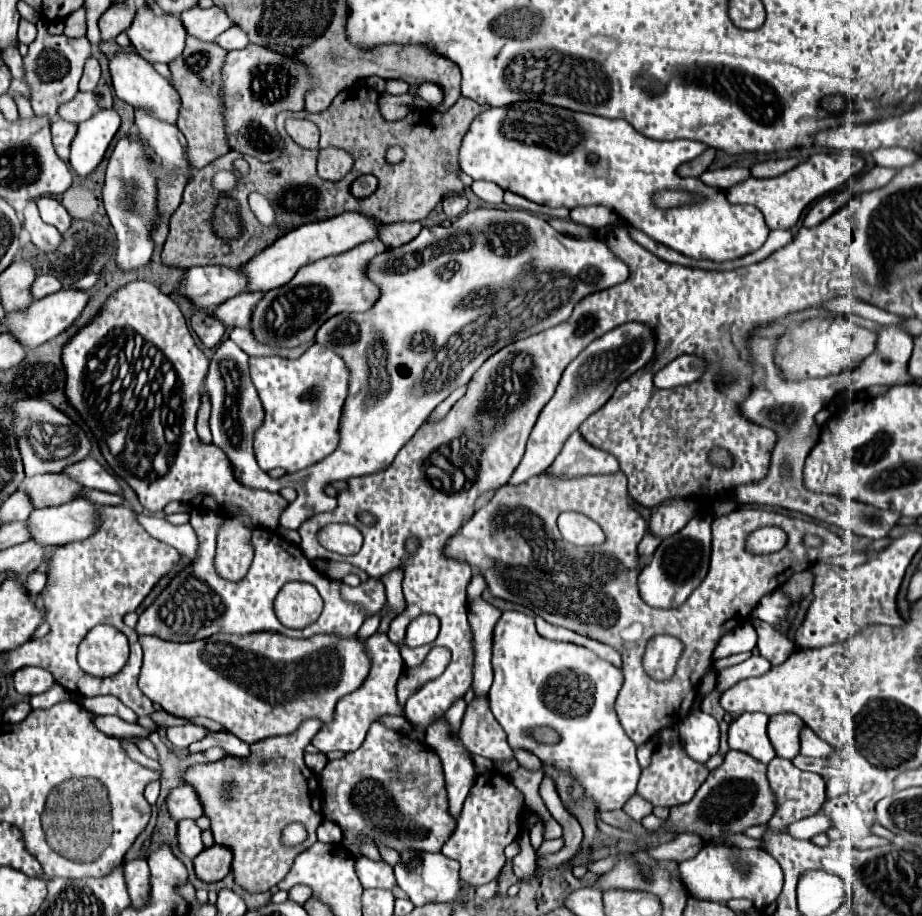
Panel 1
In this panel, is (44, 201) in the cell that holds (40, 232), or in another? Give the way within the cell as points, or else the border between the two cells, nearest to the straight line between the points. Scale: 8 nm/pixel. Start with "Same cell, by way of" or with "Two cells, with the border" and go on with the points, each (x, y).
Two cells, with the border (36, 201), (41, 218), (47, 224), (50, 224), (51, 226), (57, 228), (57, 230), (59, 230), (59, 232), (62, 235)

